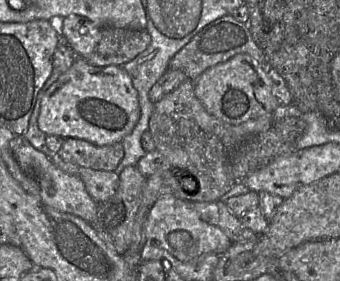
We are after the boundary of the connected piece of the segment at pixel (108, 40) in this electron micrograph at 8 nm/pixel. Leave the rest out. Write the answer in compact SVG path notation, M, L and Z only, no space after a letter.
M106 26L93 53L84 57L93 66L123 66L147 49L151 37L146 30Z

